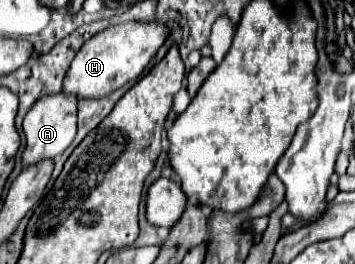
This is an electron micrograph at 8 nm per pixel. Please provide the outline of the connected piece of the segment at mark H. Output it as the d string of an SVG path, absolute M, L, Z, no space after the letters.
M126 22L126 24L110 26L98 32L74 56L68 68L68 76L64 78L64 84L62 84L62 94L74 94L78 98L82 96L82 98L98 100L112 94L120 86L138 80L144 68L148 66L148 62L154 58L154 54L162 46L162 42L166 40L166 36L168 36L168 28L160 24L152 24L152 22L148 24Z

